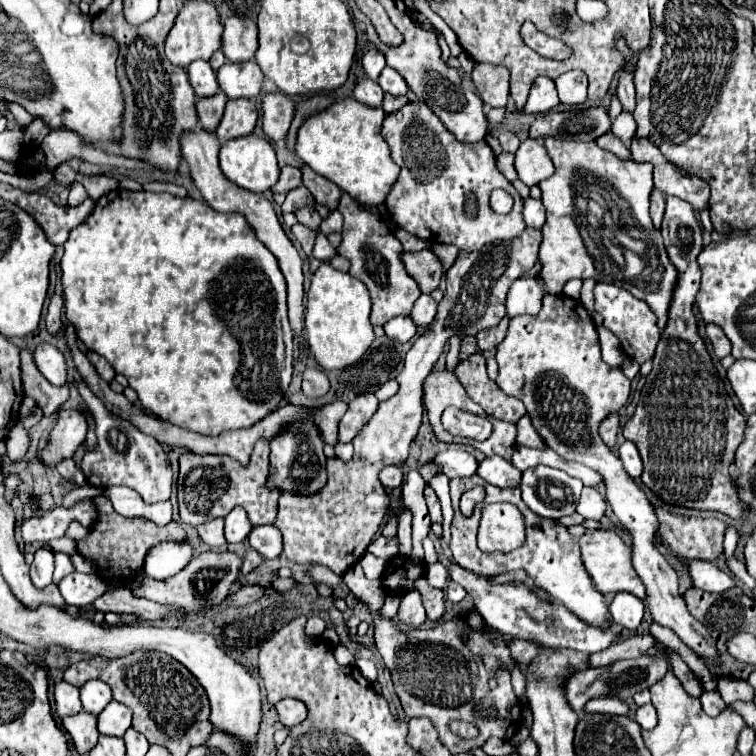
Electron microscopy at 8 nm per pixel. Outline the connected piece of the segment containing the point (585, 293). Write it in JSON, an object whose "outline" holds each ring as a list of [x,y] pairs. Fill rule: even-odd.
{"outline":[[[592,278],[584,280],[584,284],[582,284],[582,296],[580,296],[580,302],[586,306],[586,310],[590,314],[594,312],[594,286],[596,286],[596,282]]]}

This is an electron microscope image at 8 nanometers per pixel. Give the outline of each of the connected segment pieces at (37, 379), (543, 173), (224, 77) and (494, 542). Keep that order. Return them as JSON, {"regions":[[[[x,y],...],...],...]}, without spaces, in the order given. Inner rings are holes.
{"regions":[[[[22,350],[20,352],[20,360],[22,360],[20,368],[22,368],[24,394],[38,402],[38,406],[44,412],[44,416],[54,414],[68,400],[68,394],[70,394],[68,384],[64,384],[64,386],[52,386],[50,382],[46,382],[46,378],[34,366],[34,360],[32,360],[30,352]]],[[[524,140],[516,152],[516,172],[526,186],[536,186],[538,182],[554,174],[550,156],[546,154],[542,140]]],[[[250,60],[250,62],[240,62],[240,64],[232,64],[232,62],[224,64],[218,70],[216,78],[218,78],[220,88],[226,92],[226,96],[230,100],[236,100],[236,98],[258,96],[264,74],[258,68],[258,64],[254,60]]],[[[484,504],[478,546],[484,552],[510,552],[524,542],[524,518],[512,504]]]]}

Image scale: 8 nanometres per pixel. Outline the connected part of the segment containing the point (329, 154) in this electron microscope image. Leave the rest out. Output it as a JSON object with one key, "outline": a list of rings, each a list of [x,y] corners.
{"outline":[[[366,78],[360,80],[358,86],[354,88],[354,98],[358,102],[342,100],[332,104],[324,112],[306,118],[304,126],[298,130],[296,154],[302,158],[306,166],[334,182],[358,204],[382,206],[400,172],[400,168],[390,158],[388,144],[380,136],[380,124],[384,120],[384,110],[380,106],[384,92],[374,80]]]}

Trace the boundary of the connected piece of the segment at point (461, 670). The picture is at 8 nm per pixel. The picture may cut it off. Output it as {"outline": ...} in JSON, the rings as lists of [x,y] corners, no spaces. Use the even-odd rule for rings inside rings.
{"outline":[[[356,562],[344,574],[346,586],[352,590],[356,598],[360,598],[372,616],[374,626],[374,644],[388,666],[394,682],[394,690],[402,702],[404,712],[414,716],[426,716],[442,742],[450,750],[450,754],[470,752],[474,748],[482,748],[484,742],[492,736],[496,738],[512,738],[512,734],[522,726],[522,708],[510,684],[510,674],[498,674],[498,688],[490,688],[486,668],[480,658],[474,658],[466,646],[462,646],[462,634],[466,634],[468,626],[462,622],[440,622],[432,628],[420,630],[412,628],[404,632],[392,618],[382,616],[380,606],[384,606],[384,588],[382,580],[368,580],[364,576],[362,566]],[[450,720],[466,720],[480,728],[480,736],[472,740],[460,740],[448,732]]]}

